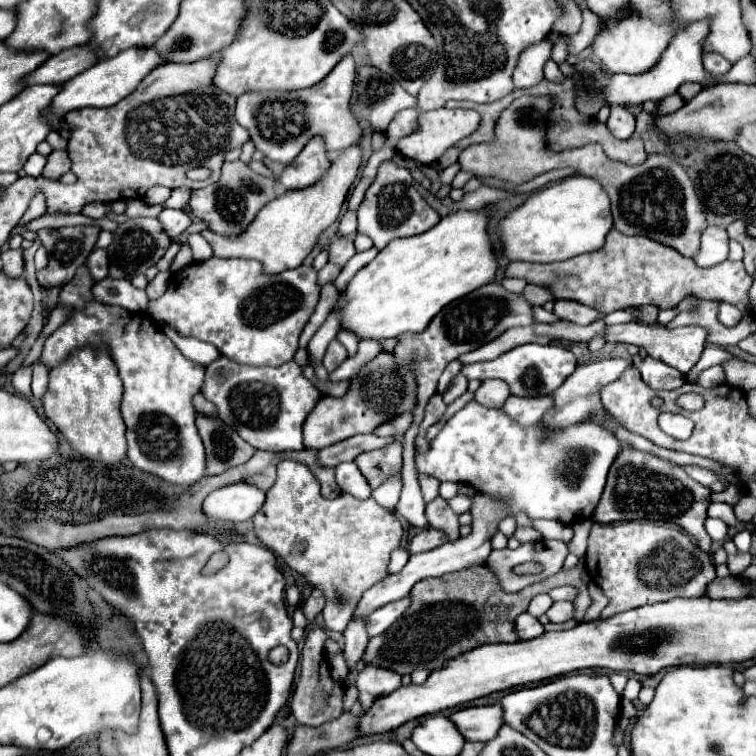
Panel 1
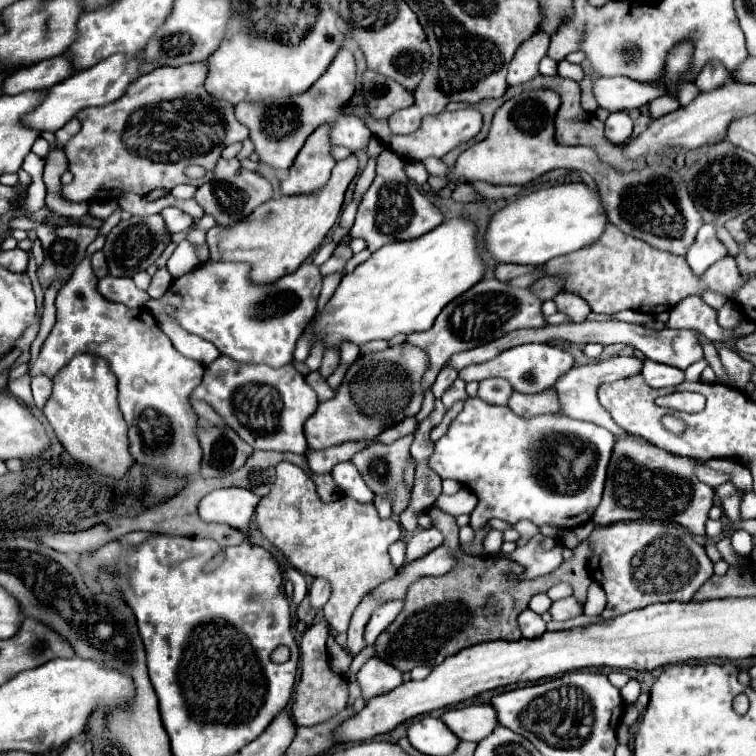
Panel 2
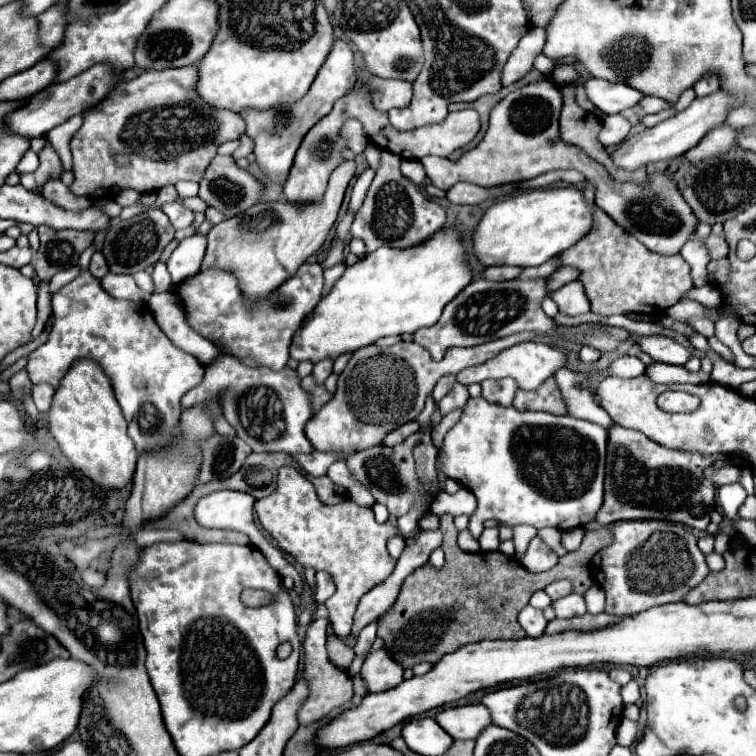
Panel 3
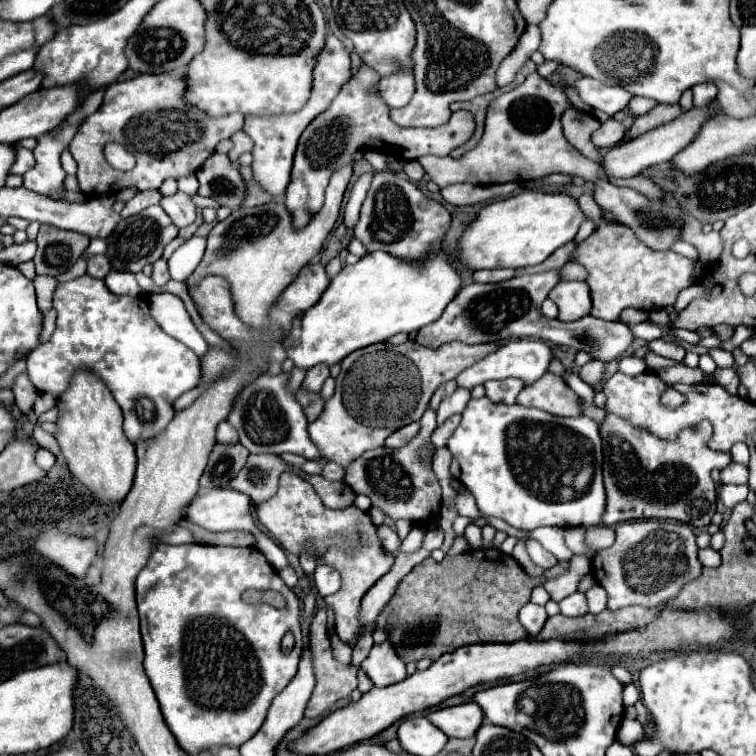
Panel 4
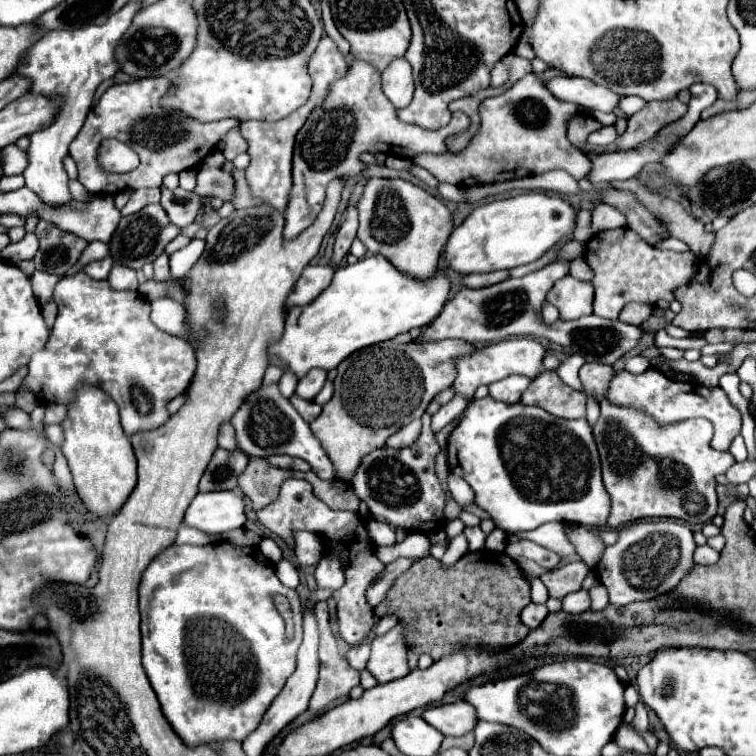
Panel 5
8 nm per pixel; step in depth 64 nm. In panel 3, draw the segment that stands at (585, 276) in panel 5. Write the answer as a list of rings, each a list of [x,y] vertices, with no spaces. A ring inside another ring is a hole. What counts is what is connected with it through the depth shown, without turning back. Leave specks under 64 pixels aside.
[[[558,268],[554,274],[550,274],[550,276],[546,278],[548,294],[552,294],[554,290],[562,288],[564,284],[568,284],[568,282],[572,282],[572,280],[576,280],[576,278],[578,278],[578,272],[576,272],[574,268]]]

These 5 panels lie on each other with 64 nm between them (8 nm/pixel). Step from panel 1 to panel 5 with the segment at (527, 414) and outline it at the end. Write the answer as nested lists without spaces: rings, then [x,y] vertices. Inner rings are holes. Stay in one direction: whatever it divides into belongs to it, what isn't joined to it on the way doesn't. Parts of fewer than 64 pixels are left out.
[[[542,372],[536,380],[532,380],[520,402],[540,406],[558,418],[574,420],[586,416],[586,396],[566,386],[556,372]]]

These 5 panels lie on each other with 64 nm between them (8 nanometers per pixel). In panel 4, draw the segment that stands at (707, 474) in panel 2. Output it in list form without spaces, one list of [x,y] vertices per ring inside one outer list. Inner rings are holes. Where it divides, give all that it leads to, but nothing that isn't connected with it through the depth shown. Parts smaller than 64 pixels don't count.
[[[728,464],[722,472],[720,472],[720,482],[722,484],[746,484],[748,482],[748,466],[744,464]]]

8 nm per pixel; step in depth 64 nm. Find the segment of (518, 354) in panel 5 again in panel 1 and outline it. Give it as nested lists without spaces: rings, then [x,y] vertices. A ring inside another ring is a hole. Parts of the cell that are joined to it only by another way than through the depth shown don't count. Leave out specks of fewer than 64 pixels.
[[[522,344],[514,350],[498,356],[496,360],[468,364],[468,366],[462,368],[462,372],[464,372],[464,376],[468,376],[468,380],[472,380],[472,378],[478,378],[478,380],[488,380],[488,378],[504,380],[510,388],[510,394],[536,398],[536,396],[552,394],[568,376],[572,376],[576,366],[578,366],[576,356],[564,346],[556,346],[556,344],[548,344],[548,346]]]

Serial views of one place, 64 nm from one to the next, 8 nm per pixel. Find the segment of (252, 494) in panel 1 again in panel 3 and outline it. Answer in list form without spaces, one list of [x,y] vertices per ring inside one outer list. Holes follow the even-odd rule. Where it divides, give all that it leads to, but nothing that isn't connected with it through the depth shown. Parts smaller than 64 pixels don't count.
[[[218,490],[218,492],[212,492],[212,494],[208,494],[208,496],[204,496],[204,498],[198,500],[198,504],[196,504],[196,508],[194,508],[194,516],[196,516],[198,524],[202,524],[202,526],[206,526],[206,528],[228,528],[228,530],[244,532],[244,534],[250,538],[250,542],[252,542],[256,548],[262,550],[262,554],[266,556],[266,560],[270,562],[272,568],[276,568],[282,576],[290,576],[290,578],[294,580],[294,589],[297,593],[301,594],[304,588],[302,576],[296,572],[296,568],[294,568],[292,564],[286,562],[284,554],[282,554],[276,546],[272,546],[264,537],[263,533],[256,528],[256,524],[254,524],[254,502],[256,502],[256,500],[254,500],[250,494],[246,494],[246,492]]]

